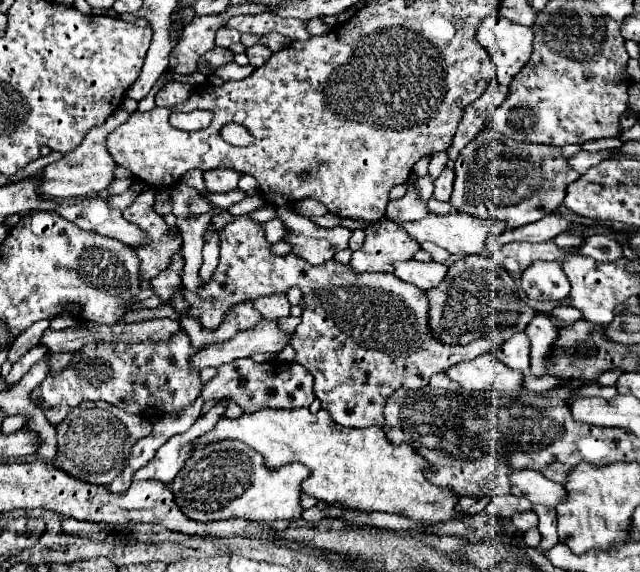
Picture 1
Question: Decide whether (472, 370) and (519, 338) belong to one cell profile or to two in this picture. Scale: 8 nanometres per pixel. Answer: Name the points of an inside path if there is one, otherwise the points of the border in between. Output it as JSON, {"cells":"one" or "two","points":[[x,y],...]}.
{"cells":"two","points":[[492,352],[498,359],[500,359],[500,361],[502,361],[502,363],[505,363],[510,369],[521,371],[523,373],[523,376]]}

